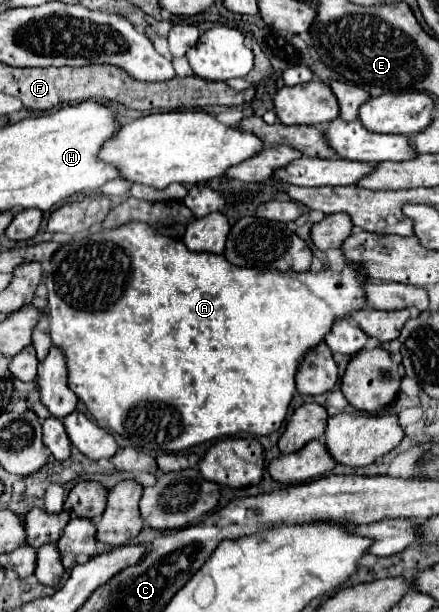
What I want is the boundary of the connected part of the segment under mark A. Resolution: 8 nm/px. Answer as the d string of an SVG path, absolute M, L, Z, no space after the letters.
M133 222L133 224L123 224L119 228L113 228L113 230L107 230L107 232L95 232L95 234L87 234L85 238L73 238L65 244L61 244L61 248L55 252L55 256L47 262L47 268L45 268L45 284L47 284L47 290L49 290L49 298L47 298L47 314L49 314L49 322L51 322L51 342L53 346L59 346L59 350L63 350L65 354L65 360L67 360L67 370L69 370L69 388L77 394L79 400L83 400L83 404L87 406L89 414L93 420L97 422L105 422L109 430L117 432L119 436L131 440L135 446L139 448L147 448L147 450L159 450L159 452L179 452L179 450L187 450L191 446L197 446L197 444L203 444L203 442L209 442L209 440L215 440L215 438L223 438L223 436L235 436L239 432L245 432L245 434L251 434L251 436L267 436L271 432L275 432L277 428L281 428L285 416L287 416L287 408L289 408L289 402L291 402L291 396L295 392L295 372L297 372L297 362L299 358L309 350L313 348L315 344L319 344L325 334L331 330L331 324L337 316L347 316L359 308L365 306L365 296L363 296L363 290L361 290L361 274L351 266L351 264L345 264L345 270L341 274L337 272L331 272L329 268L327 270L321 270L317 274L313 272L279 272L278 270L255 270L255 268L239 268L231 262L225 260L223 254L207 254L207 252L191 252L187 250L187 246L181 242L181 240L175 240L175 238L169 238L169 236L163 236L161 232L157 232L155 228L143 224L143 222Z

